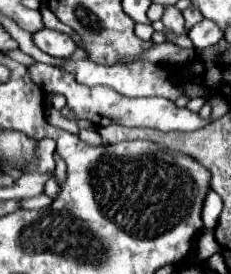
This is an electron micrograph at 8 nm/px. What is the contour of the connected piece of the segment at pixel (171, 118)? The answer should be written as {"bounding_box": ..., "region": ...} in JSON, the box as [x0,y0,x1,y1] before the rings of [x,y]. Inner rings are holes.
{"bounding_box":[28,63,212,131],"region":[[[34,63],[34,65],[28,67],[28,73],[34,79],[34,83],[44,87],[44,91],[62,93],[66,97],[66,101],[68,101],[66,105],[80,119],[88,119],[98,127],[116,123],[116,125],[124,125],[124,127],[152,127],[152,129],[160,129],[160,131],[196,131],[196,129],[202,129],[204,125],[212,123],[212,117],[202,119],[198,113],[194,113],[190,109],[178,109],[172,101],[162,99],[162,97],[130,99],[130,97],[124,97],[124,95],[116,93],[112,87],[106,87],[106,85],[86,87],[86,85],[78,83],[70,71],[64,71],[60,67]],[[104,119],[106,119],[106,123],[102,123]]]}

